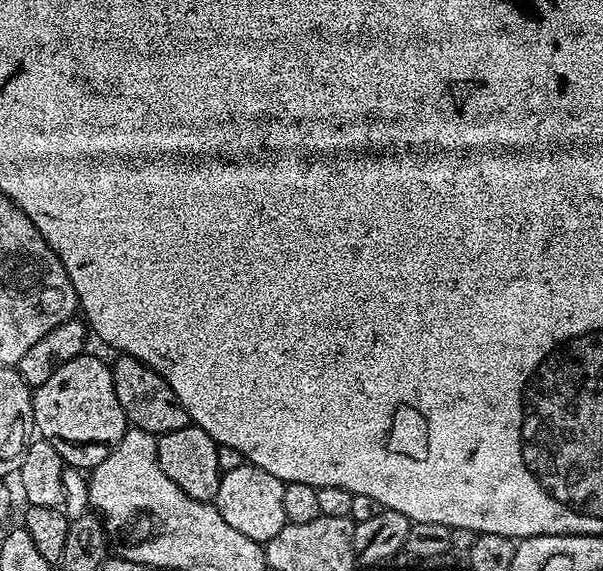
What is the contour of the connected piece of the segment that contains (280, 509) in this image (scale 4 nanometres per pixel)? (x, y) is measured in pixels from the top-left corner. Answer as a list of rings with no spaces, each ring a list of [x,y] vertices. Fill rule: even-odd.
[[[245,462],[237,466],[237,470],[229,470],[220,475],[213,503],[221,518],[225,518],[233,530],[264,545],[269,538],[273,538],[273,534],[278,534],[287,525],[283,486],[284,481],[273,474],[261,470],[256,464]]]

